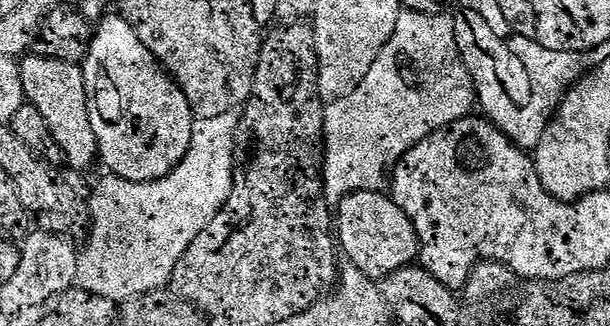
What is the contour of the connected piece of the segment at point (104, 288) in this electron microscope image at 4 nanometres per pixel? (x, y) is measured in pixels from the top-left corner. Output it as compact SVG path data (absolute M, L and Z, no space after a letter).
M232 111L227 114L219 114L215 118L207 118L206 120L200 118L194 119L193 133L189 139L187 154L163 178L148 180L147 182L135 182L134 180L124 180L112 174L105 174L105 177L98 182L97 189L92 189L89 196L92 226L87 238L87 243L89 242L89 244L85 250L84 248L82 249L78 262L75 280L76 287L110 300L114 304L122 304L126 300L130 300L131 297L145 296L149 292L162 291L172 281L175 266L179 262L179 258L183 258L187 246L191 246L191 242L195 242L195 238L209 225L209 221L215 218L215 214L219 214L219 210L227 202L229 195L233 193L233 185L235 183L235 168L233 172L233 143L237 140L237 115L238 113L236 111Z

